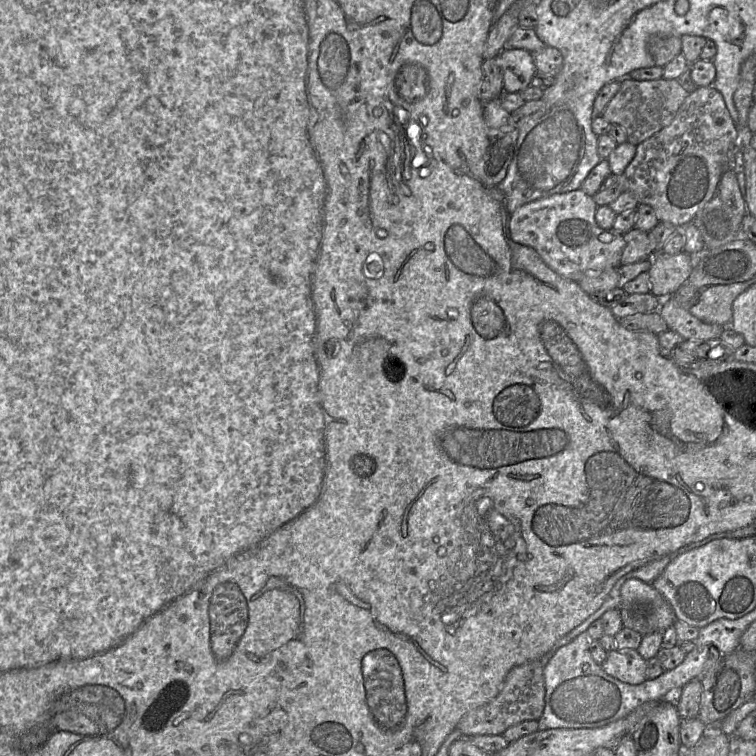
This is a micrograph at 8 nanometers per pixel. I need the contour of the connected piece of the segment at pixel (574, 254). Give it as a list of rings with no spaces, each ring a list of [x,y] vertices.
[[[582,189],[529,202],[510,214],[510,237],[516,243],[533,248],[557,274],[578,282],[588,274],[621,266],[626,246],[624,235],[597,225],[597,207],[593,197]]]

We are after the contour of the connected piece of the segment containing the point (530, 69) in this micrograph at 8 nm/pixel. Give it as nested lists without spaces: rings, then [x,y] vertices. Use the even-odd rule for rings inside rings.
[[[505,48],[496,59],[503,71],[504,92],[515,93],[530,86],[537,73],[533,54],[524,49]]]

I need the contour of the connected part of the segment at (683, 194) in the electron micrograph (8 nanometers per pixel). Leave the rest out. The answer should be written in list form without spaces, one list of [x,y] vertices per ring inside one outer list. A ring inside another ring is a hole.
[[[697,87],[695,91],[688,94],[684,102],[678,109],[672,122],[659,132],[655,133],[636,147],[636,153],[633,160],[628,164],[624,171],[624,175],[627,179],[626,190],[631,192],[639,204],[647,204],[653,208],[659,221],[669,222],[679,229],[683,229],[688,224],[692,223],[696,214],[702,210],[705,205],[716,195],[716,189],[720,182],[721,176],[725,171],[725,156],[731,147],[737,143],[737,140],[742,138],[742,130],[731,119],[729,111],[725,105],[722,95],[713,87]]]

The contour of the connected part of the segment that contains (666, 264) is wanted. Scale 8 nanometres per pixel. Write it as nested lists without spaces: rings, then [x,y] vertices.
[[[684,250],[676,255],[654,254],[648,271],[650,292],[660,299],[670,297],[692,271],[691,257]]]

